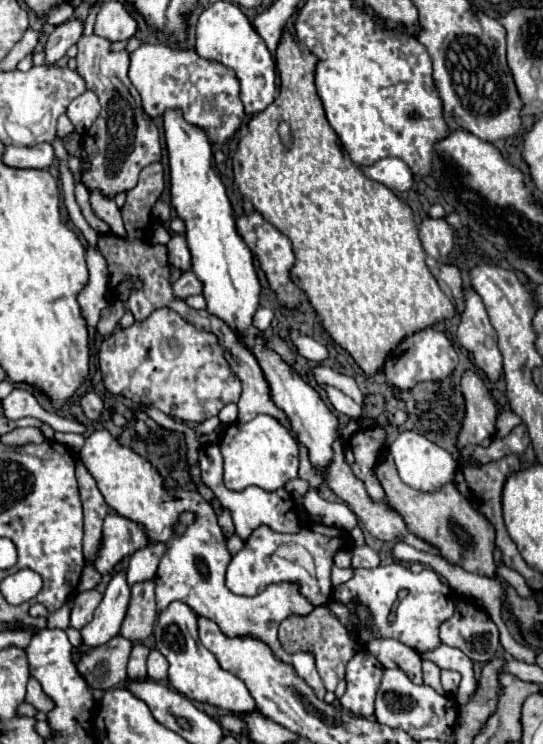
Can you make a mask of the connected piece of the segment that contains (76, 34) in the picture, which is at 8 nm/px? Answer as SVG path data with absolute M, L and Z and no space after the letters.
M68 21L56 27L46 41L46 47L44 47L46 61L44 63L56 65L66 55L66 51L80 39L82 31L84 31L84 25L80 21Z

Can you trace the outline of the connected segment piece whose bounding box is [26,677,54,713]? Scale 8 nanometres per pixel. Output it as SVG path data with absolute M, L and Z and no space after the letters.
M30 677L30 681L28 681L26 701L28 701L28 703L32 703L38 711L44 711L44 713L48 713L48 711L52 711L52 709L54 709L54 701L52 701L44 691L42 691L40 683L38 683L34 677Z

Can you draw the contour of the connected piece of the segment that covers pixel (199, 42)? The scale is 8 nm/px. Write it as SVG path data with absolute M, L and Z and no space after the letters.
M218 1L208 7L196 25L196 53L206 61L218 61L224 67L230 67L240 81L240 99L244 103L246 115L260 113L276 97L276 67L264 39L256 33L248 17L240 11L238 5L228 1Z

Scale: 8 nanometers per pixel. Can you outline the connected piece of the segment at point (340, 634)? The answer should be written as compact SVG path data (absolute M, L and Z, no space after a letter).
M314 607L312 615L308 615L308 617L298 617L298 615L288 617L280 625L278 639L280 639L286 653L310 649L316 655L316 667L318 667L318 673L320 673L328 691L336 689L338 681L346 673L346 663L354 657L352 639L348 637L348 631L340 625L340 621L326 607Z

